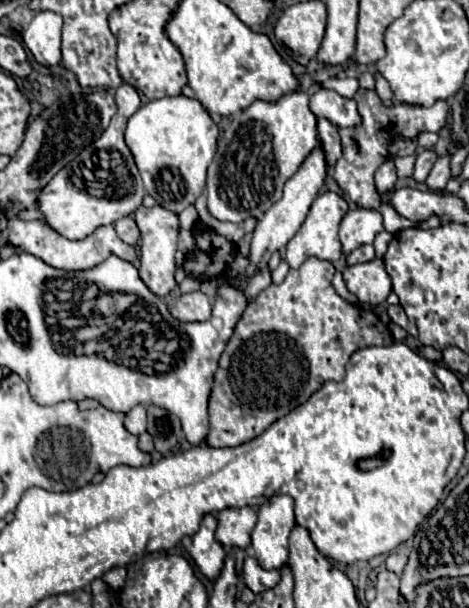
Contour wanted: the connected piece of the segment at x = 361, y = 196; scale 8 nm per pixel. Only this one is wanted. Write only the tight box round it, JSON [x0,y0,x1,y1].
[333,88,449,234]

